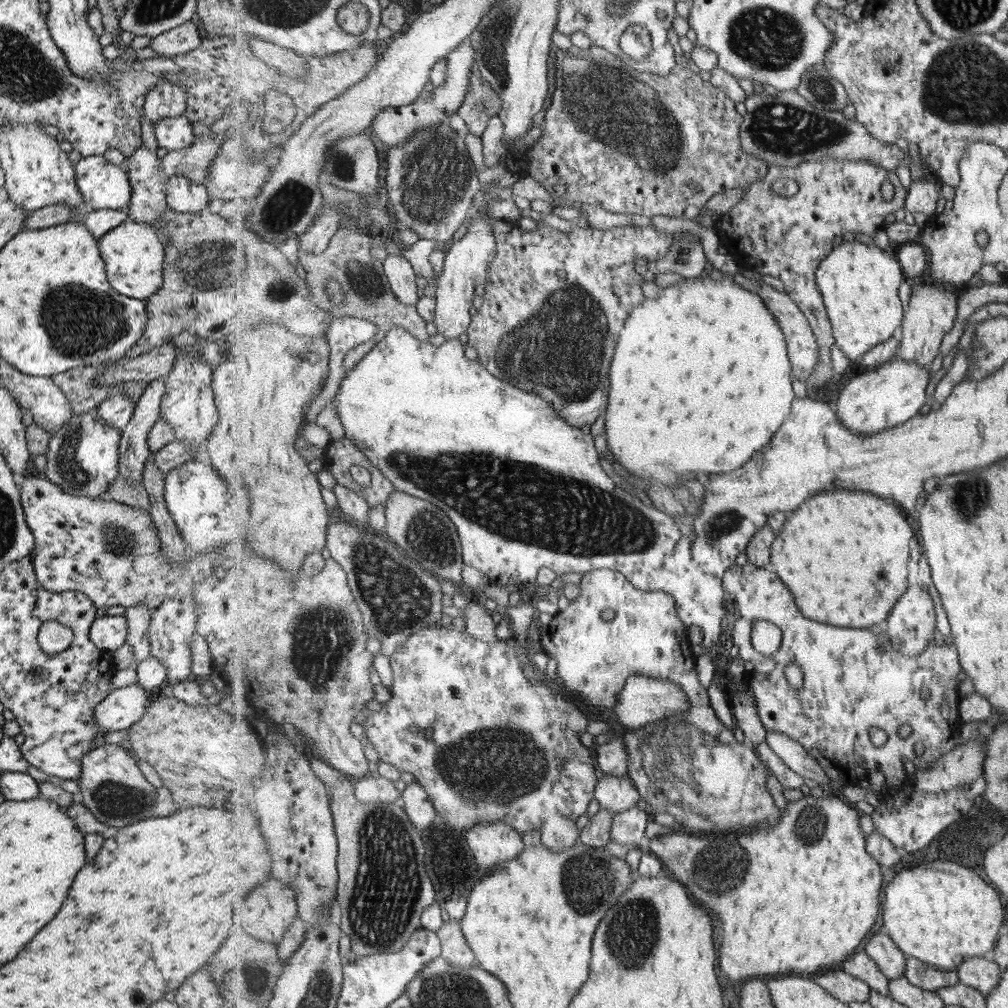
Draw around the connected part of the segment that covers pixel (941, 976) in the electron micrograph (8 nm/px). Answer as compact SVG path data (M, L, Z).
M906 955L906 977L911 984L925 990L937 992L940 988L950 987L959 983L957 970L944 971L932 964L924 963L918 958Z

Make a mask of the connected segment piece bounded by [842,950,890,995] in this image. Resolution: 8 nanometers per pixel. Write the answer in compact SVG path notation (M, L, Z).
M861 950L857 954L854 954L853 958L848 958L848 960L842 964L842 967L854 977L869 983L869 986L878 990L881 994L890 994L890 978L887 978L887 976L881 972L879 965L865 952L865 950Z

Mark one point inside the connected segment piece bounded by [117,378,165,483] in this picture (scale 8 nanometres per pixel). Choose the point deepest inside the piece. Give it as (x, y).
(132, 451)

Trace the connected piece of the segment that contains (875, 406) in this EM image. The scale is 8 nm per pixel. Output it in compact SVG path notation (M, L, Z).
M897 354L888 363L876 369L862 370L852 378L839 394L835 412L841 422L859 434L878 433L904 425L905 422L925 411L927 386L931 382L931 368L917 361L905 360Z

